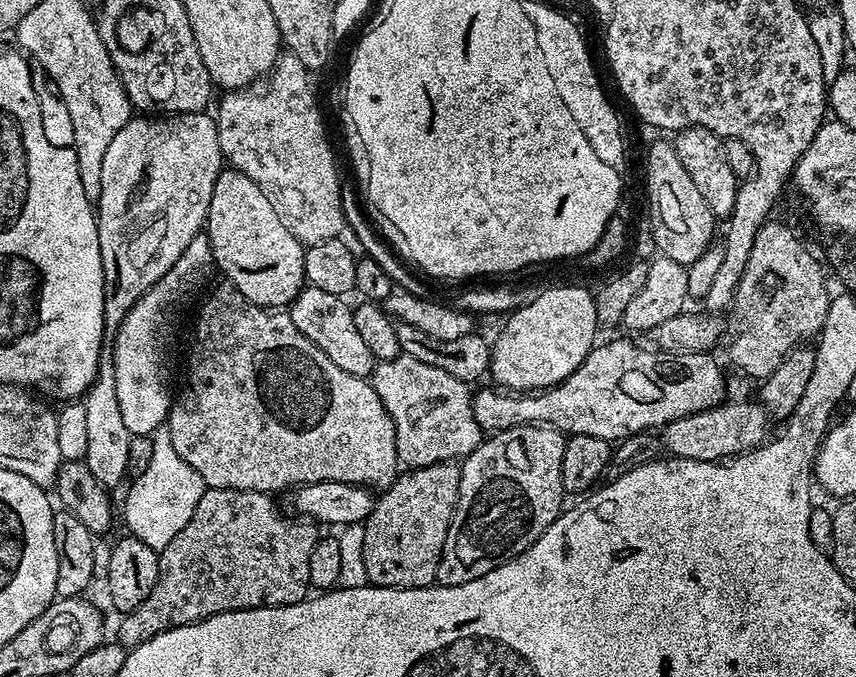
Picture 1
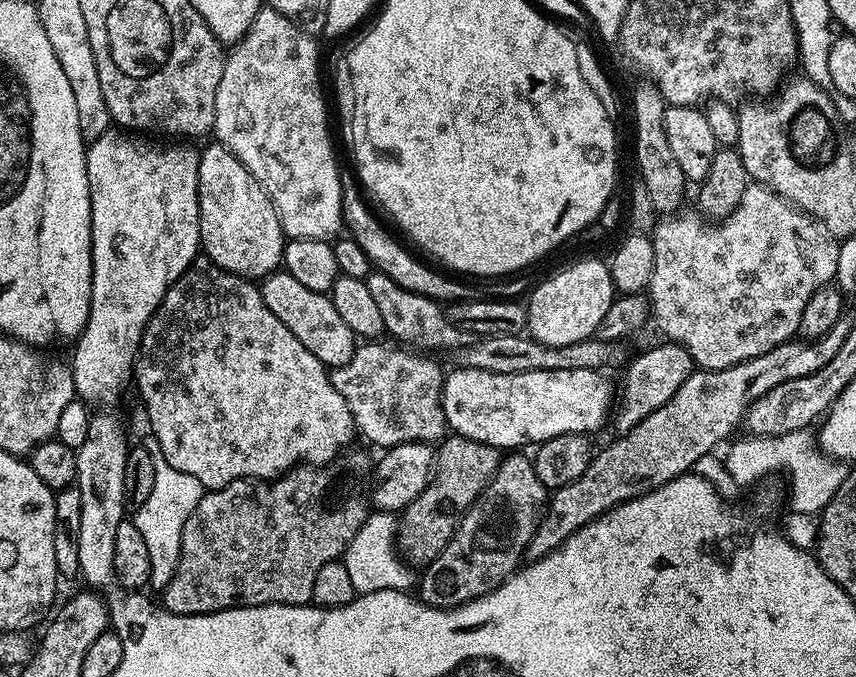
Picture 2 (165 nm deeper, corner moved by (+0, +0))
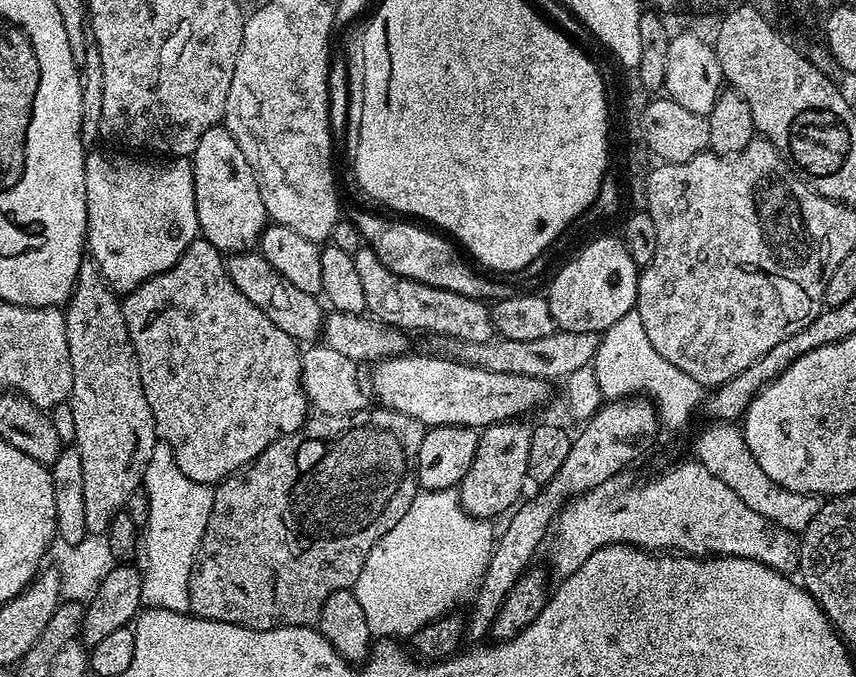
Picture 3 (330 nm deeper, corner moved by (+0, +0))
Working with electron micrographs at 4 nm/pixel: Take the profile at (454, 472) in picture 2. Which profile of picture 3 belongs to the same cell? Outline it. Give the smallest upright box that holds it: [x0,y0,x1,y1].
[458,418,533,521]

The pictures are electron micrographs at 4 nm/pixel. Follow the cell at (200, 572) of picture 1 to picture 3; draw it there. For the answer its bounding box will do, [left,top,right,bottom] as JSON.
[187,406,426,630]

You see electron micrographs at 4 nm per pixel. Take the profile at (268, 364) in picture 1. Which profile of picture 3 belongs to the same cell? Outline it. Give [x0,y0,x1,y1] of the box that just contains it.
[122,238,310,486]

